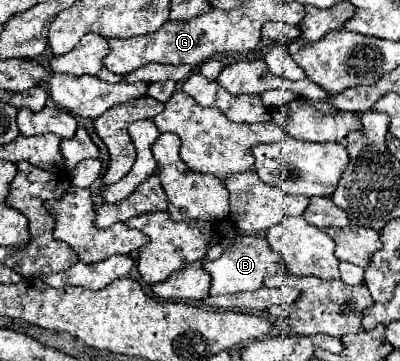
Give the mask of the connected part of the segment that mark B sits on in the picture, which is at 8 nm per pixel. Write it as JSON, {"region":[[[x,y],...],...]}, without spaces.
{"region":[[[237,236],[231,246],[225,248],[225,252],[211,262],[205,262],[203,268],[211,274],[211,296],[219,294],[233,294],[233,292],[247,292],[257,290],[265,276],[273,276],[279,272],[285,272],[285,268],[279,266],[281,256],[269,248],[269,242],[263,236]]]}

